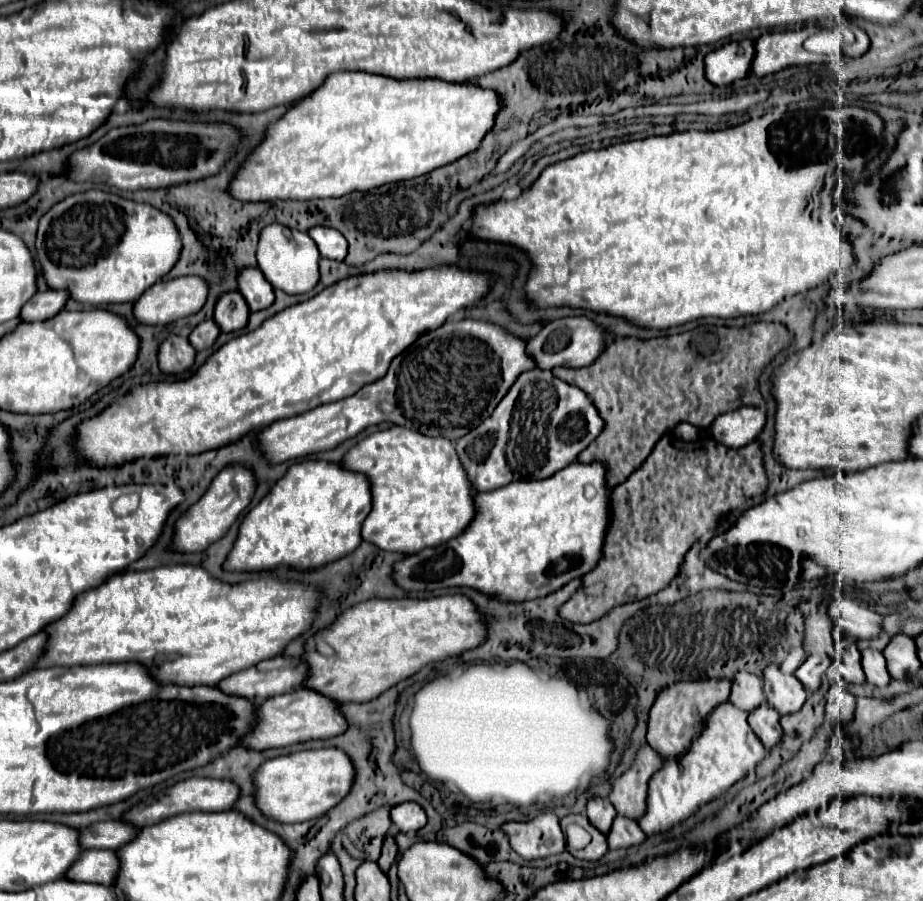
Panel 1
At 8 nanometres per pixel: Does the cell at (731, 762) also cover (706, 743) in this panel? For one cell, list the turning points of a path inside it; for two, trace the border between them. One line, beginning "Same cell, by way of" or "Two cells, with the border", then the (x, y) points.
Same cell, by way of (722, 748)

